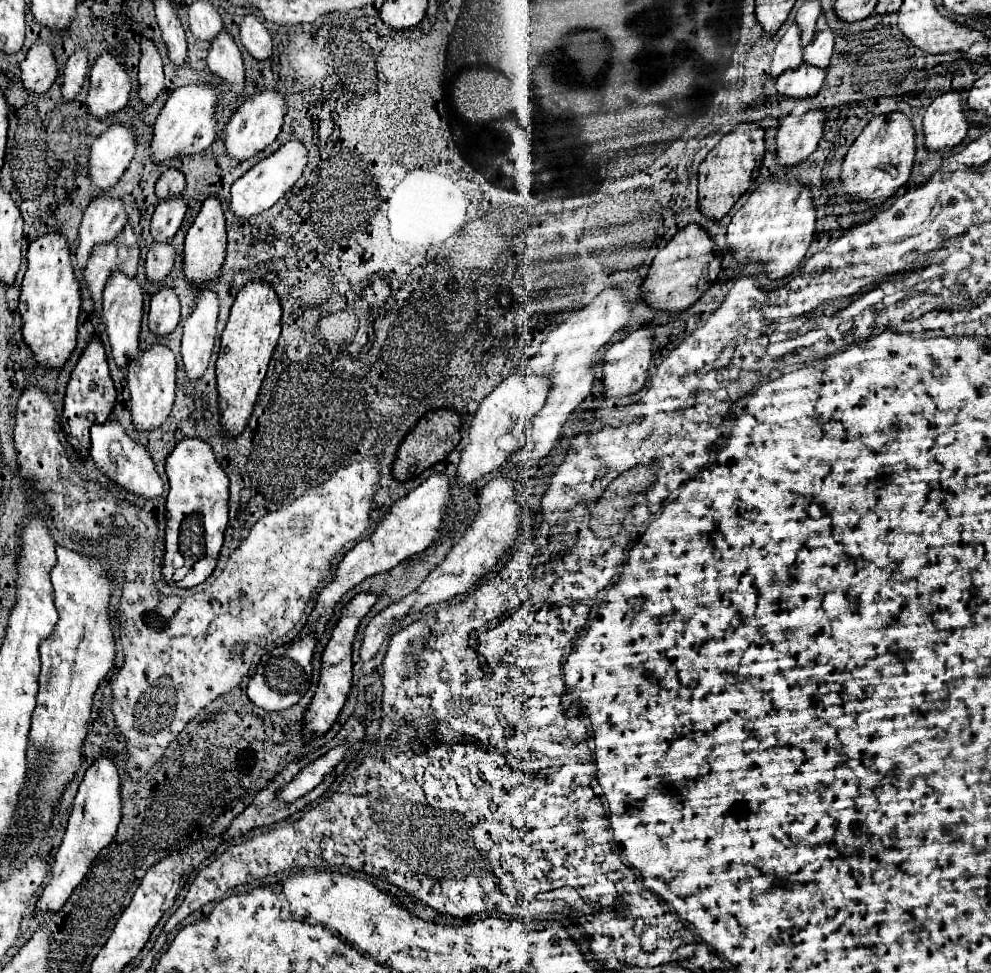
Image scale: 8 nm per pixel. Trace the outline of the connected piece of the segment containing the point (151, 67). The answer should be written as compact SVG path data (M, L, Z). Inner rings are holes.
M142 39L140 49L142 55L138 65L138 81L140 81L138 95L144 103L152 103L158 97L158 93L164 91L162 57L156 43L150 43L150 39Z

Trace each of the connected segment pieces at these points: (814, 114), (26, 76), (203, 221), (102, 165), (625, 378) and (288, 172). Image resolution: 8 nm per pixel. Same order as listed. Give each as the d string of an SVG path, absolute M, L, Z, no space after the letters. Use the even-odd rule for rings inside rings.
M802 103L790 115L786 115L776 135L776 151L780 165L790 167L808 159L824 135L824 123L826 111L810 111L804 109Z
M38 39L30 47L26 59L20 63L20 69L22 69L20 77L24 87L40 95L48 91L54 79L58 77L58 63L56 63L54 51L42 39Z
M210 195L204 203L202 209L192 223L190 231L186 233L184 241L184 277L192 283L204 283L204 281L214 281L220 275L222 261L224 261L224 251L226 251L226 225L224 225L224 209L222 201L216 195Z
M112 123L104 129L90 147L90 177L92 183L106 191L110 189L126 171L134 157L136 137L132 129L124 123Z
M640 327L636 331L632 331L628 337L624 337L622 341L614 343L602 363L604 363L604 391L610 397L622 397L622 395L630 395L636 393L638 389L644 387L646 377L648 377L648 367L652 363L652 345L654 345L654 337L652 337L652 327Z
M298 139L286 141L284 145L280 145L272 155L268 155L266 159L258 161L254 167L250 167L234 185L232 185L232 199L230 199L230 207L238 217L252 217L258 215L266 209L270 209L280 197L284 197L286 191L290 191L294 187L294 183L302 177L304 167L308 163L308 151L306 145Z

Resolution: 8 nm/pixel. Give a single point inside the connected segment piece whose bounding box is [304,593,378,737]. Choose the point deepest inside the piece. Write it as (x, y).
(335, 683)

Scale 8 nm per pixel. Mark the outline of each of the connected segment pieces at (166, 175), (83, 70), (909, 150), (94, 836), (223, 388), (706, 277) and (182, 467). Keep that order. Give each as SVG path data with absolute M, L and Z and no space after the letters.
M168 167L162 171L160 179L156 181L156 195L158 199L168 199L174 195L180 195L184 191L184 175L176 167Z
M78 47L70 59L64 65L64 79L62 79L62 95L64 101L72 101L76 99L76 95L80 93L82 83L86 81L86 75L90 71L90 63L88 63L88 49L86 47Z
M890 111L886 115L876 115L850 145L844 165L842 165L842 181L846 193L852 199L866 199L876 205L884 203L890 195L900 189L912 171L916 153L916 137L912 121L902 111Z
M106 751L88 767L88 771L78 787L78 793L76 793L76 799L72 805L72 813L68 819L68 827L64 833L64 841L54 859L52 877L50 877L48 885L44 887L44 893L40 895L36 909L40 909L40 911L62 909L62 905L68 901L74 887L80 885L80 881L84 879L90 863L96 859L100 849L104 849L112 841L112 837L116 835L118 823L122 819L120 785L122 785L122 779L120 779L120 773L116 767L116 759L110 751Z
M252 281L244 285L230 309L226 329L220 339L220 353L216 361L216 379L220 395L222 425L228 435L238 435L254 409L260 385L264 381L268 361L280 337L280 299L268 281Z
M690 223L680 229L668 245L654 257L648 277L644 279L642 297L654 309L666 309L670 313L690 307L718 277L722 267L722 255L714 249L714 239L698 223Z
M198 437L178 441L166 459L166 475L170 491L166 499L166 553L162 565L164 581L172 585L174 571L184 567L186 577L178 581L178 587L194 587L206 581L216 567L228 523L230 481L216 461L210 445Z

